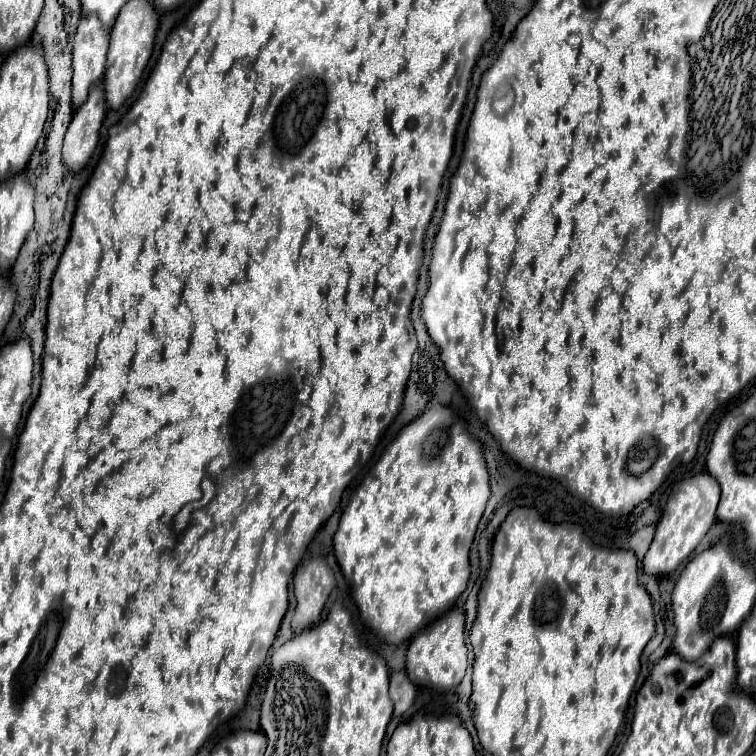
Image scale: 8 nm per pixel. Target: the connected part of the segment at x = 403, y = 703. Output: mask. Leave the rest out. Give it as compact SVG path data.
M393 672L391 674L391 686L389 686L389 698L393 700L395 712L393 716L399 718L403 712L407 712L413 704L417 686L407 678L405 672Z

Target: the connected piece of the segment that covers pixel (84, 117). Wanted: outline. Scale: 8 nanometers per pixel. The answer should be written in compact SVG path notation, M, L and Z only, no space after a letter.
M103 82L91 86L87 100L75 110L69 130L63 144L63 162L69 170L79 172L91 158L97 140L99 128L105 118L105 90Z

